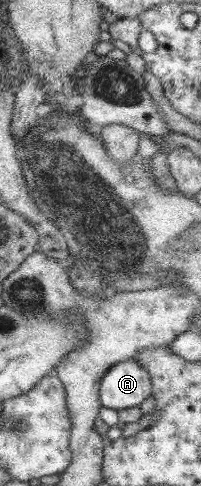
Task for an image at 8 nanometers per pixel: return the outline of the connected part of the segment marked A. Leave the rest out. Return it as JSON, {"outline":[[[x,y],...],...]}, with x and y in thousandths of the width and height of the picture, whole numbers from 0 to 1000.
{"outline":[[[637,739],[552,753],[502,786],[507,837],[577,846],[697,837],[751,815],[756,778],[677,741]]]}

